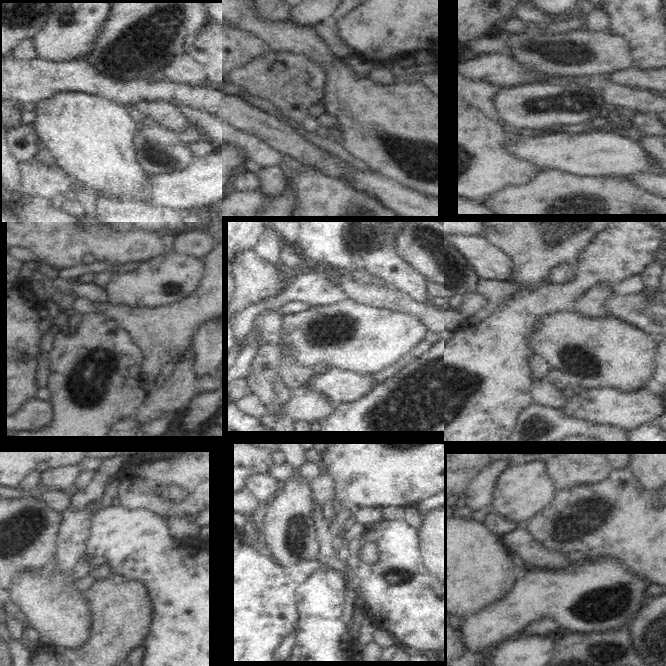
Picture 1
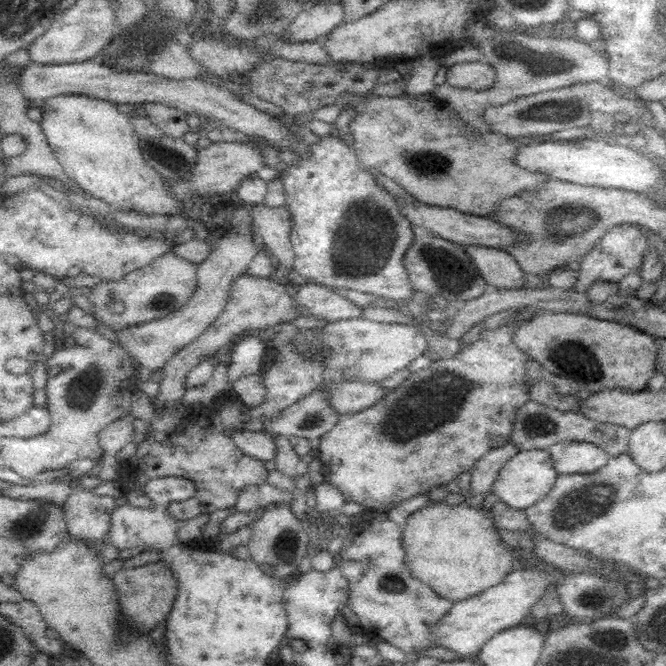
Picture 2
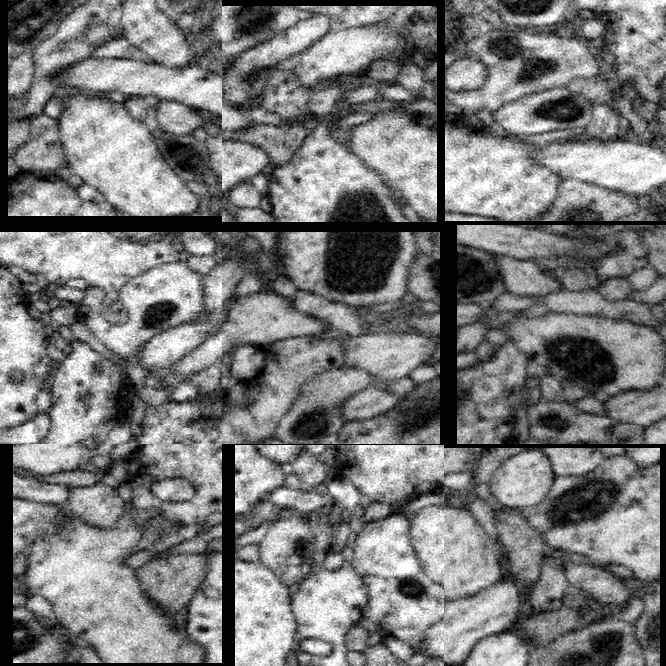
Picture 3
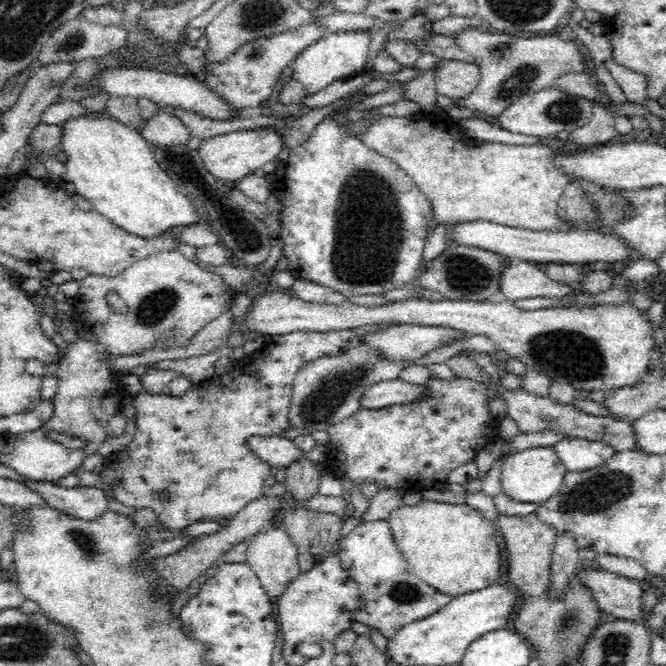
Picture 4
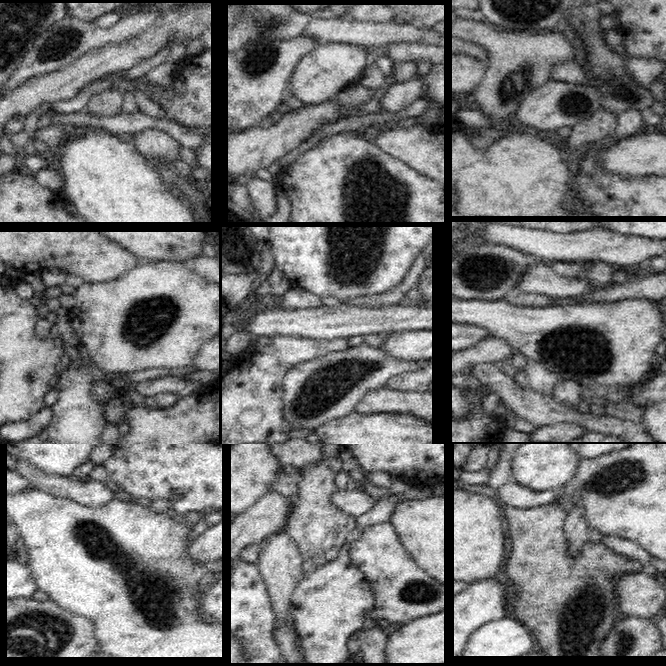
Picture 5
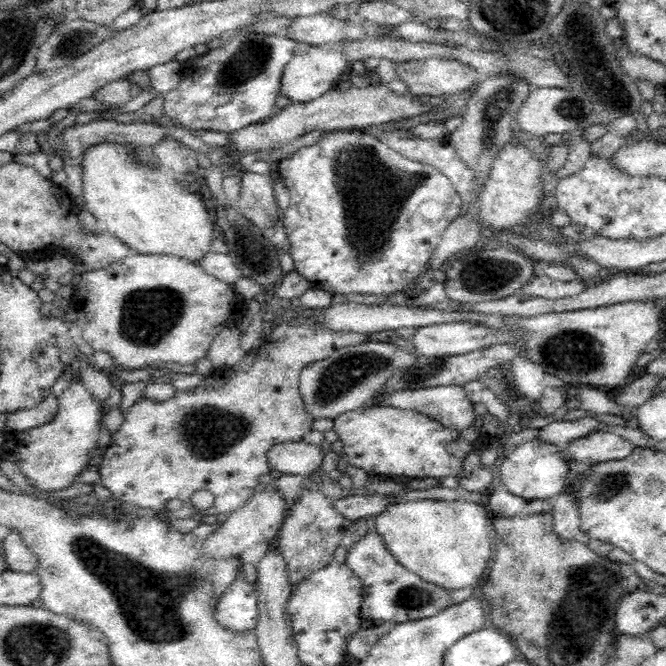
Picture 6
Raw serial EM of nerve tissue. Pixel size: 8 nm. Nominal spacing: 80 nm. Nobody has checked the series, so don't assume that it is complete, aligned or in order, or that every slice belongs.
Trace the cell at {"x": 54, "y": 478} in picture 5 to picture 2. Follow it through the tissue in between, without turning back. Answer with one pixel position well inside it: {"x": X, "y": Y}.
{"x": 87, "y": 517}

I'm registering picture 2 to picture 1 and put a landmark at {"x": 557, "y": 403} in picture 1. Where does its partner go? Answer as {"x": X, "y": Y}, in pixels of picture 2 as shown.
{"x": 558, "y": 407}

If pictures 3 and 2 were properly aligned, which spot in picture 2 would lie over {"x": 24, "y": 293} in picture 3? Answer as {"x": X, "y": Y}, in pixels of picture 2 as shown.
{"x": 24, "y": 283}

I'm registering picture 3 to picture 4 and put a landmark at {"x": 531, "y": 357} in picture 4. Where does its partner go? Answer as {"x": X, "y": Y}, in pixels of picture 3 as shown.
{"x": 543, "y": 359}

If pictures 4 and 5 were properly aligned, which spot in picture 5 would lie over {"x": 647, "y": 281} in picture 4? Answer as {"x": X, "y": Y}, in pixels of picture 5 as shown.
{"x": 655, "y": 278}

